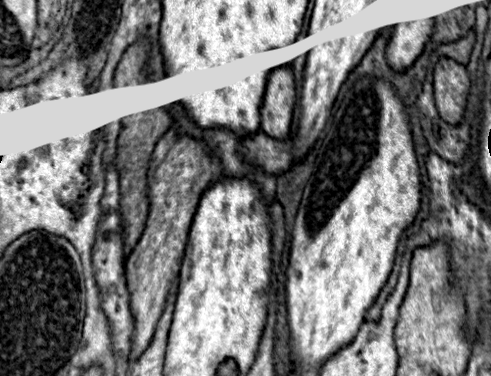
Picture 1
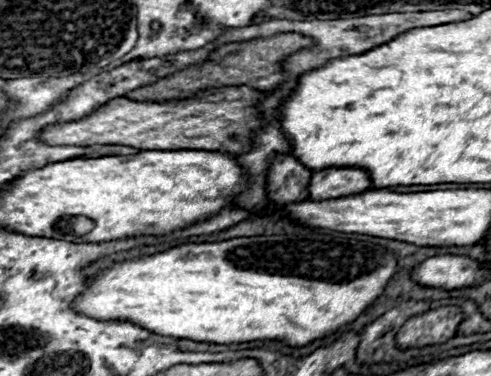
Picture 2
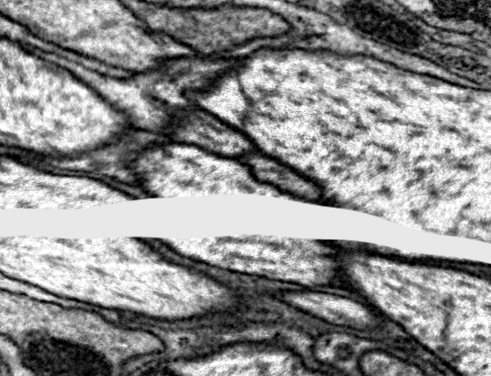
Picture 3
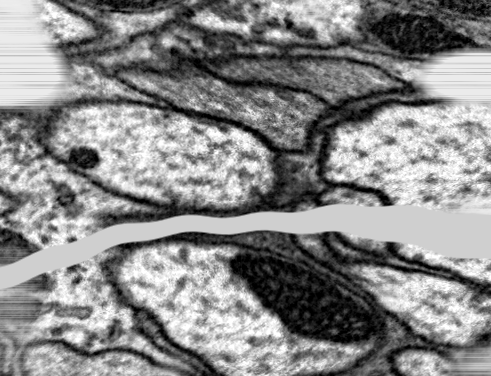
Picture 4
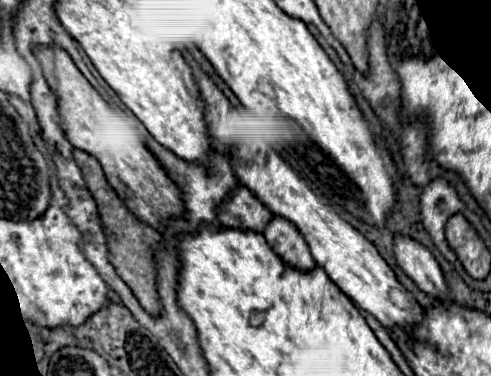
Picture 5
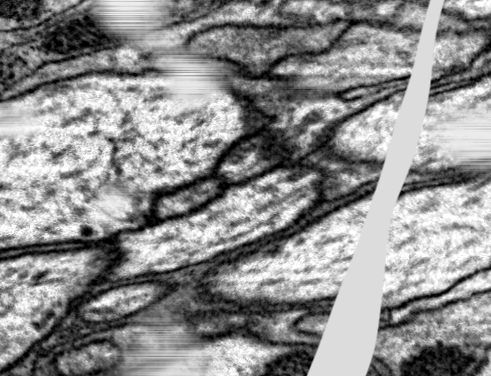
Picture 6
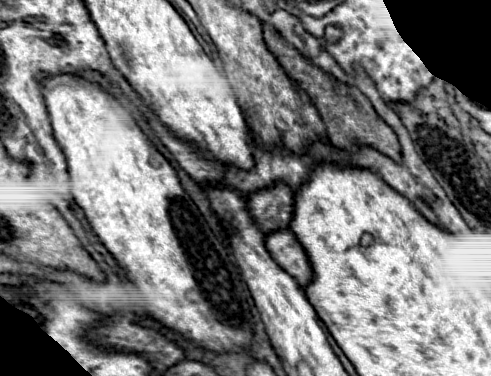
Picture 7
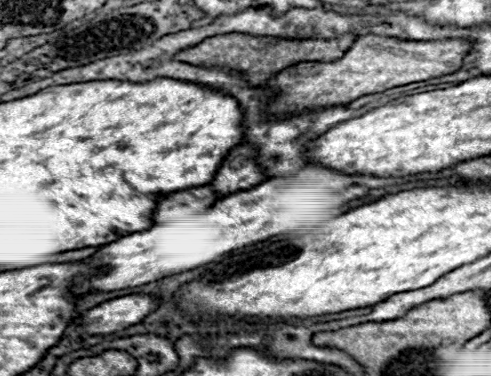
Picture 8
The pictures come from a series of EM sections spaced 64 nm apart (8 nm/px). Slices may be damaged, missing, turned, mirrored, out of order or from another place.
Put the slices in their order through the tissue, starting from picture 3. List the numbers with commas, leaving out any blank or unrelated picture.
3, 6, 8, 5, 7, 2, 1, 4

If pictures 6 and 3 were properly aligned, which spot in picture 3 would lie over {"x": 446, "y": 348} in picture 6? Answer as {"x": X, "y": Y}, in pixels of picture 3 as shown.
{"x": 63, "y": 346}

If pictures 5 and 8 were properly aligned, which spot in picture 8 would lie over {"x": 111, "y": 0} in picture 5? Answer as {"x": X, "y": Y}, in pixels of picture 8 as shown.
{"x": 470, "y": 137}

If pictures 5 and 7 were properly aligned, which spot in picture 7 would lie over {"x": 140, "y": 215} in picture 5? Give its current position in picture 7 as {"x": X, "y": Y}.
{"x": 303, "y": 97}

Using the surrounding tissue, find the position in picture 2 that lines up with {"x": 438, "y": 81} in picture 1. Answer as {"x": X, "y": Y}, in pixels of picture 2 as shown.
{"x": 428, "y": 320}

